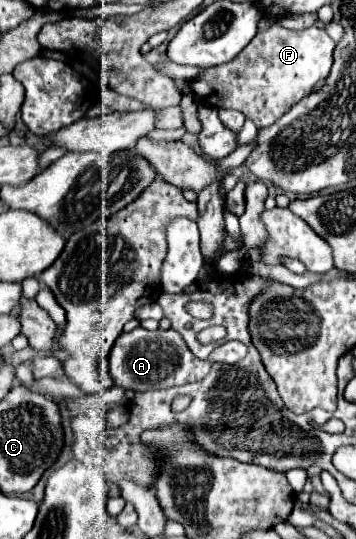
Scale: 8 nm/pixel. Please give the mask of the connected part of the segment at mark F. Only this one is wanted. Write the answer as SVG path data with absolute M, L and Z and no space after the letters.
M275 23L269 31L257 33L237 55L237 61L217 65L217 69L205 69L191 81L191 89L205 105L237 109L259 129L269 127L297 101L325 83L333 63L333 49L335 41L321 27L289 31Z

